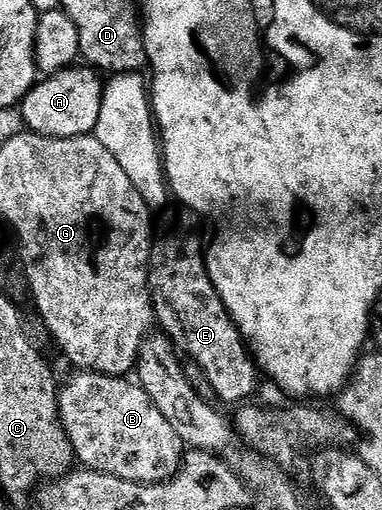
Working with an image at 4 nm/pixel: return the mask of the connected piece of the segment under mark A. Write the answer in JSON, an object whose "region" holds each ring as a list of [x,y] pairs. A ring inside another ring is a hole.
{"region":[[[82,64],[71,65],[58,73],[43,77],[20,104],[25,129],[49,138],[75,138],[85,134],[93,135],[96,120],[100,120],[102,87],[99,71]]]}

